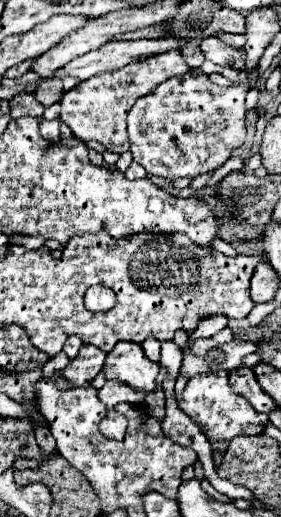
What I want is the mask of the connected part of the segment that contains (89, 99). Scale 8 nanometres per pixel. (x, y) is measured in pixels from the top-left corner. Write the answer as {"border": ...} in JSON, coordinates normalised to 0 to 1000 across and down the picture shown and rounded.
{"border":[[[633,97],[534,108],[520,116],[456,124],[448,132],[406,135],[406,139],[363,139],[349,147],[327,147],[320,155],[270,162],[249,178],[228,182],[214,197],[221,205],[214,228],[256,248],[256,255],[285,271],[349,271],[384,290],[434,298],[463,286],[456,259],[448,259],[448,224],[477,205],[477,197],[520,186],[527,178],[541,178],[584,155],[662,139],[669,139],[669,124],[655,120],[655,108]]]}

